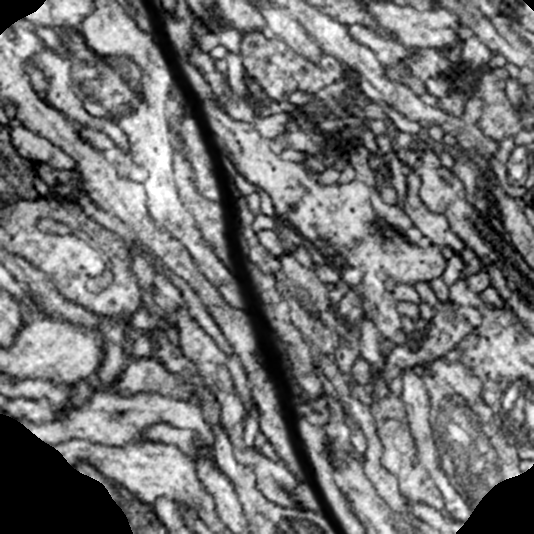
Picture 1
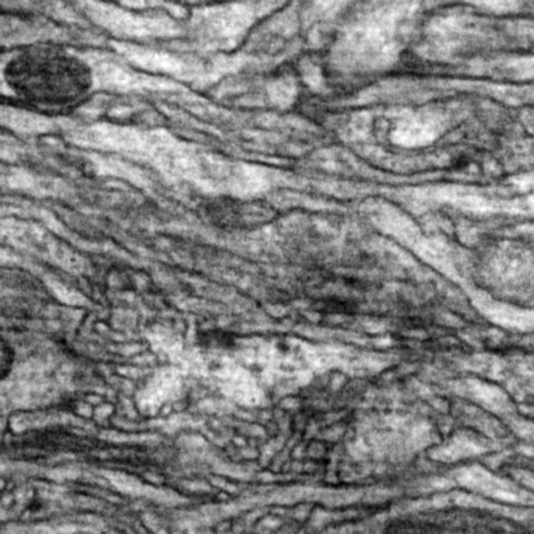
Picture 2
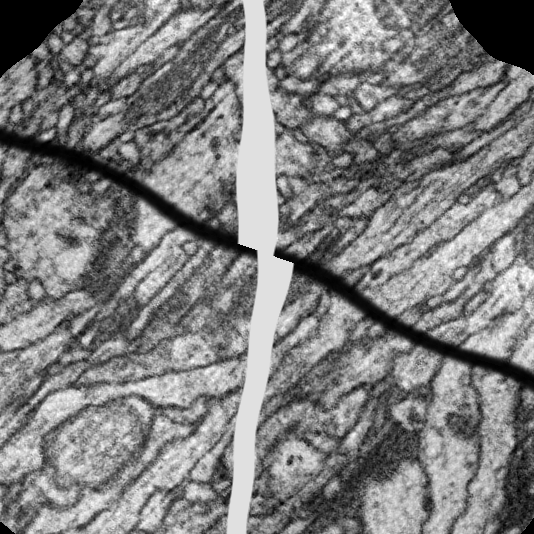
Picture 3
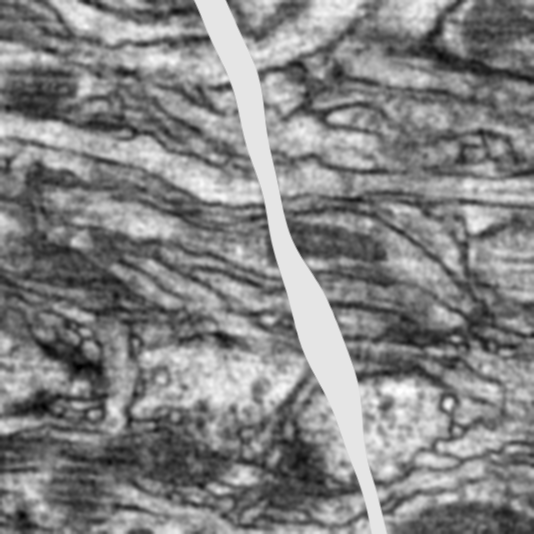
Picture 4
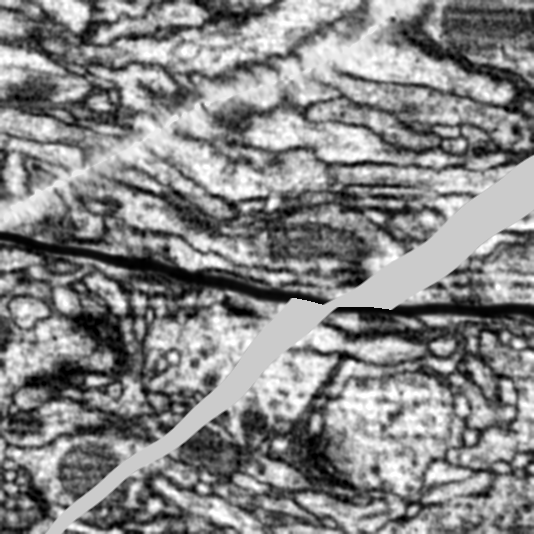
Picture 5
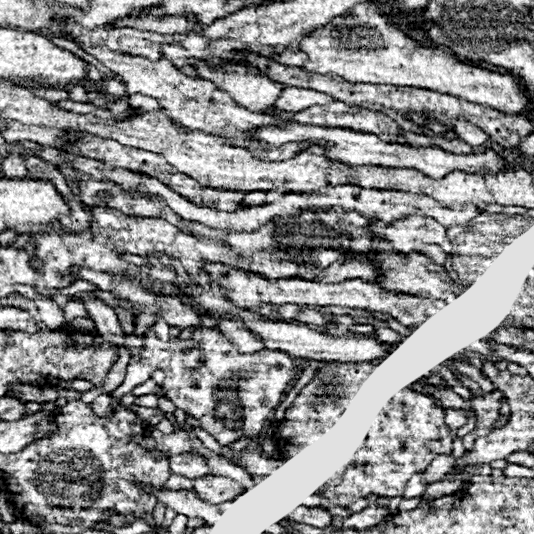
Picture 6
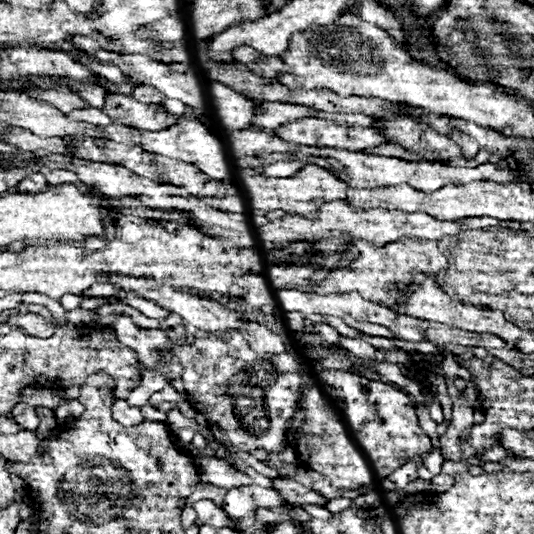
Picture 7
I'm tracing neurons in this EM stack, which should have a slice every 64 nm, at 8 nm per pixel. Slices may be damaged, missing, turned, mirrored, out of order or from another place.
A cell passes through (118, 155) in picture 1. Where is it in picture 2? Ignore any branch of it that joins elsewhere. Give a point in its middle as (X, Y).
(431, 222)

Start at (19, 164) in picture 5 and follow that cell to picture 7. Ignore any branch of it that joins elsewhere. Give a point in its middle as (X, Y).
(33, 185)

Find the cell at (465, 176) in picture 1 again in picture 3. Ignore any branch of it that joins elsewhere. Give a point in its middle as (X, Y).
(124, 87)

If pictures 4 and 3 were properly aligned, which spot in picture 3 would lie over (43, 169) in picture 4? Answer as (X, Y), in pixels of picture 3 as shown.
(487, 185)

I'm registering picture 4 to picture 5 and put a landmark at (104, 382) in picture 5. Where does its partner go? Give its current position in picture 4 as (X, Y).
(85, 408)

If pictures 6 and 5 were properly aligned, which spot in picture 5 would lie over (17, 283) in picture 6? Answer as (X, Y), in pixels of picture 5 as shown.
(30, 268)

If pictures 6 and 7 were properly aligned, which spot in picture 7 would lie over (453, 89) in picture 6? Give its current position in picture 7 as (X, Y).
(453, 108)

